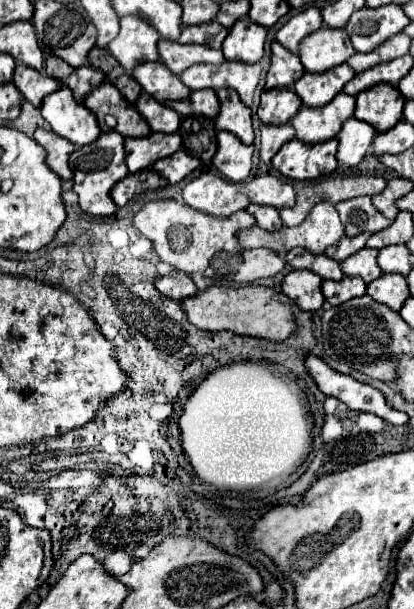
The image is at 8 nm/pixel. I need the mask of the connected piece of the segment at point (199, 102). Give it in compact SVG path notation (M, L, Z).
M215 90L191 92L191 98L187 98L183 102L167 102L167 106L183 118L187 118L187 116L205 116L205 118L215 120L217 114L219 114L219 100L217 100Z

